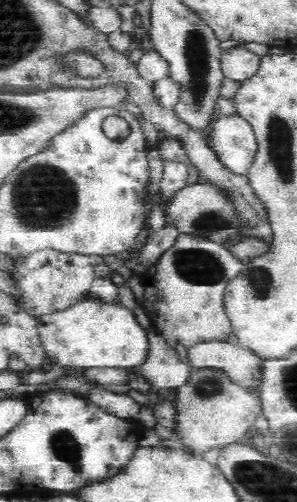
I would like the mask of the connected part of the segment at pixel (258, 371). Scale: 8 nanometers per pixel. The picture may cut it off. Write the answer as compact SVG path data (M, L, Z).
M225 341L203 343L188 350L189 364L194 369L214 369L244 392L260 400L259 389L264 379L264 359L240 344Z

